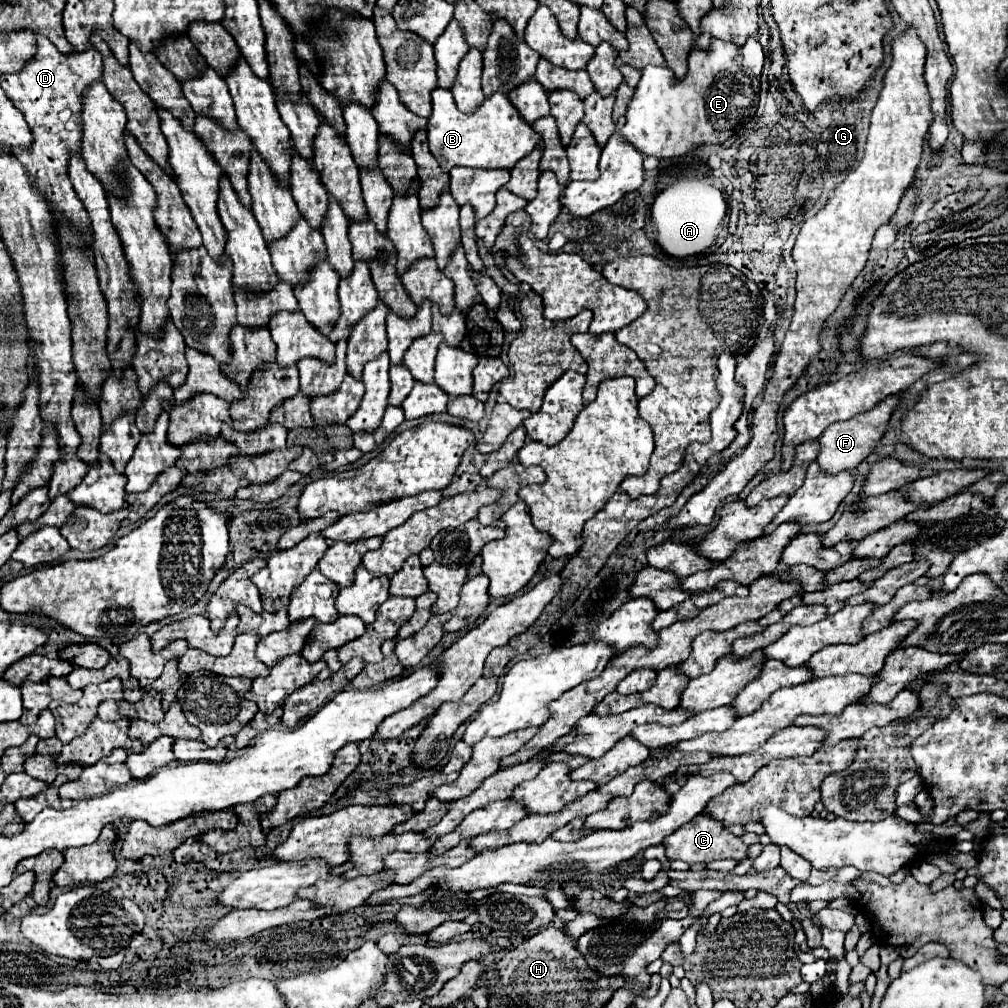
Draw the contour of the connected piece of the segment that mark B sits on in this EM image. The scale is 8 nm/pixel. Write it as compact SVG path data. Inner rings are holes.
M435 89L431 95L433 111L427 119L425 131L429 137L429 149L445 173L457 165L475 169L513 169L515 163L529 155L539 143L539 135L521 119L503 93L485 99L473 115L461 113L447 89Z

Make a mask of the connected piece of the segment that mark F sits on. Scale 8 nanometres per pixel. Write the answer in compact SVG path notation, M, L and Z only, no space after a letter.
M893 395L893 397L887 397L881 403L877 403L867 413L861 413L861 415L849 419L849 421L839 421L839 423L829 425L825 429L825 433L819 437L821 451L819 451L817 463L821 465L821 469L827 471L827 473L839 473L839 471L845 471L845 469L853 471L875 449L879 439L885 435L887 423L889 423L891 413L897 407L897 403L899 403L899 395Z

